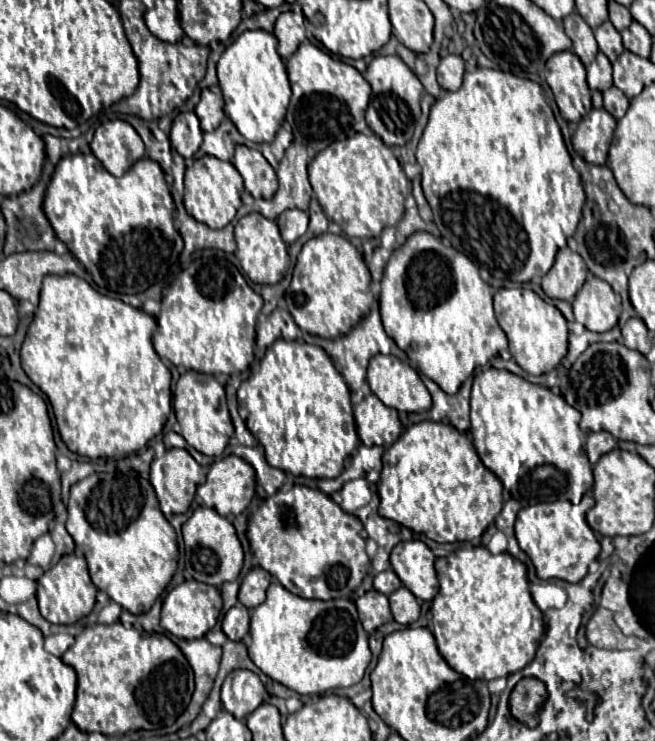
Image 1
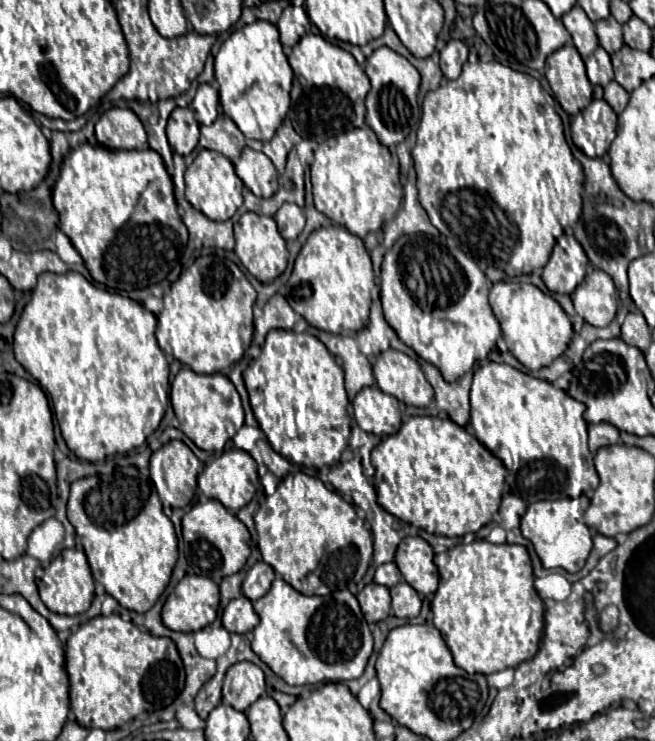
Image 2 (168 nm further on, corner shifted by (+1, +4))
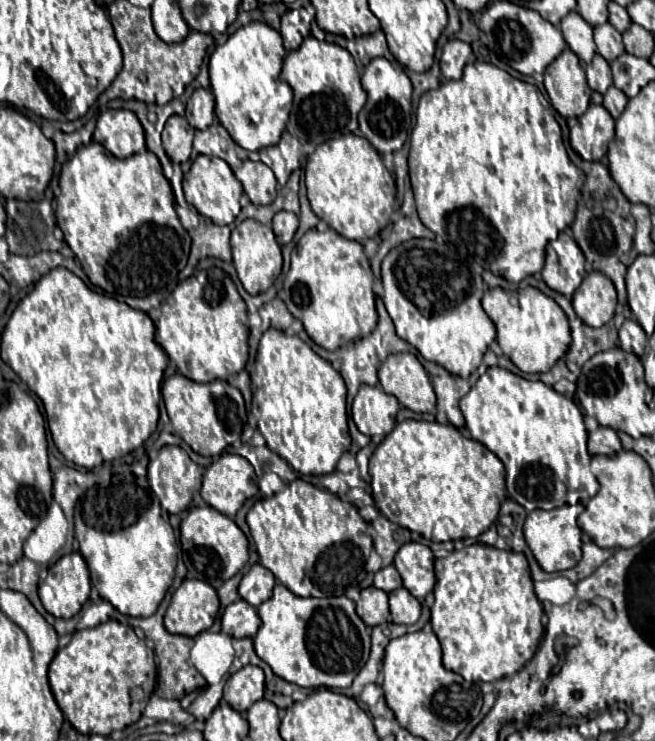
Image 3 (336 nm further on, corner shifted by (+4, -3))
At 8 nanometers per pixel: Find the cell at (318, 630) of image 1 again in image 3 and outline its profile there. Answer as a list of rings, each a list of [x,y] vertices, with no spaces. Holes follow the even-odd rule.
[[[277,583],[273,597],[257,607],[261,627],[253,639],[255,653],[273,673],[299,687],[345,689],[369,659],[371,629],[355,613],[355,603],[343,597],[297,597]]]

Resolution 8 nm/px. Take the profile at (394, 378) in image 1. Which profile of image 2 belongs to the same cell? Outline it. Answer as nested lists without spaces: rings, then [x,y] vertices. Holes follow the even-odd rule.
[[[382,352],[374,364],[374,378],[380,390],[396,396],[408,406],[428,406],[434,390],[426,380],[420,364],[404,352]]]

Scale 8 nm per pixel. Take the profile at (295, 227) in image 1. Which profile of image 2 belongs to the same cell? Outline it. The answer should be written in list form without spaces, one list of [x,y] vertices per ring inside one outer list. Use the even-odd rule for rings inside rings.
[[[284,204],[284,206],[276,212],[274,220],[276,220],[278,230],[280,230],[280,234],[282,234],[284,240],[294,240],[294,238],[298,238],[298,234],[300,234],[302,228],[304,228],[304,222],[306,222],[302,208],[298,208],[296,204]]]

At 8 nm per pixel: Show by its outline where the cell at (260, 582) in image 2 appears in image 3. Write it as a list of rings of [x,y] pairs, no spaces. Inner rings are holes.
[[[253,565],[249,569],[249,573],[241,579],[239,585],[239,595],[241,599],[245,599],[249,605],[257,607],[263,601],[267,601],[271,597],[271,591],[275,587],[275,577],[269,569],[265,569],[263,565]]]

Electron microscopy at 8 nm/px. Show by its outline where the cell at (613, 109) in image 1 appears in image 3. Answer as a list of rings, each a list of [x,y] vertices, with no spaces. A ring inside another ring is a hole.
[[[611,85],[611,87],[607,89],[607,93],[603,95],[603,107],[609,111],[609,115],[611,115],[613,119],[617,119],[617,117],[623,113],[625,105],[627,105],[627,95],[621,93],[617,87]]]

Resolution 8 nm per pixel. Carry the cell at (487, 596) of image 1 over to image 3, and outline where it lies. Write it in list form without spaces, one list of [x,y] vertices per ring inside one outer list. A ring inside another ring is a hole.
[[[475,543],[449,557],[435,561],[435,603],[430,623],[443,647],[443,667],[461,675],[465,681],[499,681],[517,673],[537,651],[543,639],[543,605],[535,597],[533,579],[525,557],[509,557],[509,551]]]

